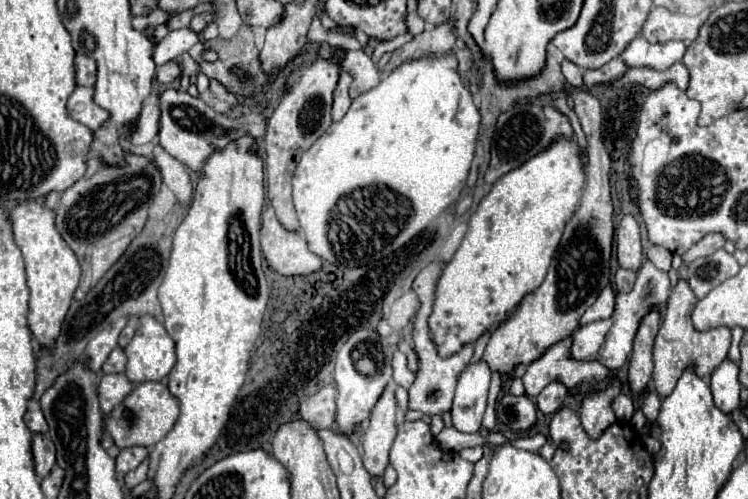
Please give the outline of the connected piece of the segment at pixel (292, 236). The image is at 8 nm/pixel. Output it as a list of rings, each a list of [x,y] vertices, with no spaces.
[[[271,206],[263,212],[261,248],[269,266],[283,276],[305,276],[323,266],[323,260],[307,248],[305,236],[285,230]]]

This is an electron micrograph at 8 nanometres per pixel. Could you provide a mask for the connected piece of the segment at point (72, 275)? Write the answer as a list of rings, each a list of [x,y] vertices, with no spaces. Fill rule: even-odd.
[[[39,200],[21,202],[11,212],[15,242],[23,252],[25,270],[27,270],[27,286],[31,292],[29,298],[29,328],[41,346],[53,346],[59,336],[61,324],[73,300],[73,294],[79,284],[79,262],[67,242],[55,228],[55,214]]]

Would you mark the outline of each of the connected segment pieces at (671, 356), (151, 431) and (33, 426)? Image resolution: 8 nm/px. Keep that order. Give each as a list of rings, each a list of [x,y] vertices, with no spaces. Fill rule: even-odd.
[[[679,280],[669,296],[669,302],[665,304],[663,322],[661,322],[659,334],[655,338],[655,348],[653,348],[653,362],[655,362],[653,382],[661,396],[673,392],[677,378],[687,366],[695,366],[697,376],[703,378],[703,376],[709,376],[727,358],[727,352],[731,346],[731,330],[729,328],[711,328],[705,332],[695,330],[691,322],[691,312],[693,312],[695,302],[697,298],[693,290],[689,288],[687,280]]]
[[[141,382],[133,388],[133,392],[109,414],[107,418],[107,430],[111,432],[115,444],[119,448],[131,448],[131,446],[155,446],[165,434],[173,428],[179,414],[179,402],[169,394],[167,384],[163,382]]]
[[[29,410],[27,414],[25,414],[25,422],[27,422],[27,426],[29,426],[29,430],[33,432],[33,434],[37,434],[37,432],[41,432],[41,434],[47,434],[47,422],[45,422],[45,416],[41,414],[41,410]]]

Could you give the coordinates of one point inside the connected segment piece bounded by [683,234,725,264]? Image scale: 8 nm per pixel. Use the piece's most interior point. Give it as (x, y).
(711, 243)

